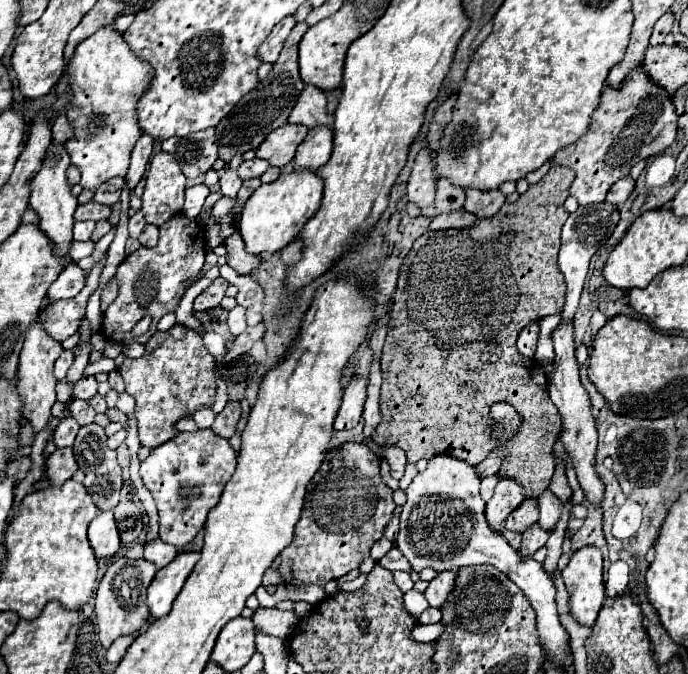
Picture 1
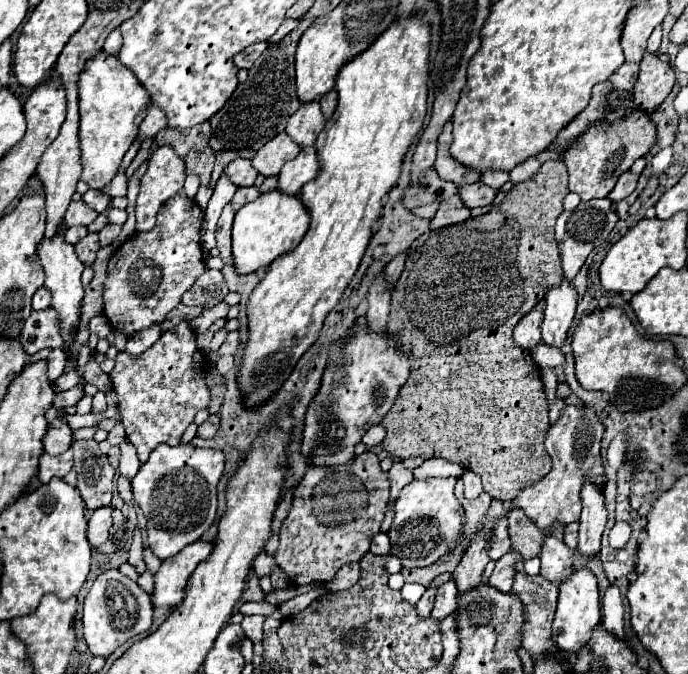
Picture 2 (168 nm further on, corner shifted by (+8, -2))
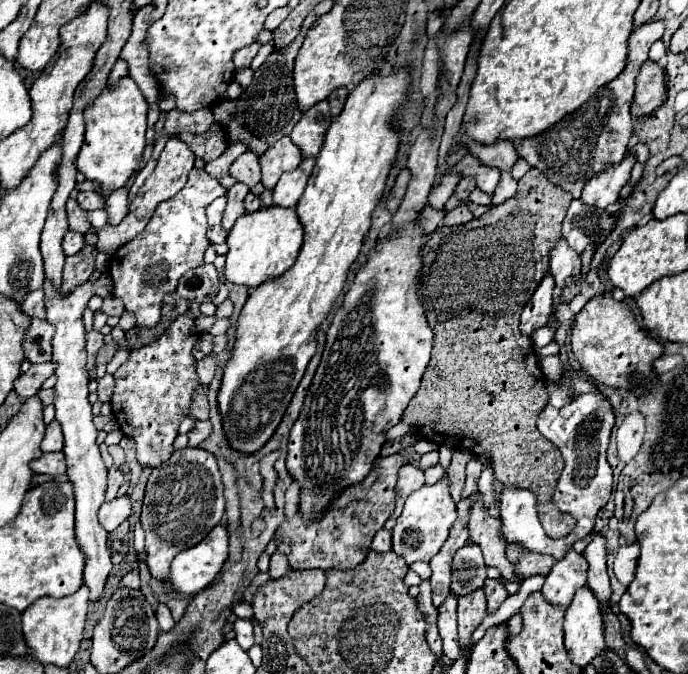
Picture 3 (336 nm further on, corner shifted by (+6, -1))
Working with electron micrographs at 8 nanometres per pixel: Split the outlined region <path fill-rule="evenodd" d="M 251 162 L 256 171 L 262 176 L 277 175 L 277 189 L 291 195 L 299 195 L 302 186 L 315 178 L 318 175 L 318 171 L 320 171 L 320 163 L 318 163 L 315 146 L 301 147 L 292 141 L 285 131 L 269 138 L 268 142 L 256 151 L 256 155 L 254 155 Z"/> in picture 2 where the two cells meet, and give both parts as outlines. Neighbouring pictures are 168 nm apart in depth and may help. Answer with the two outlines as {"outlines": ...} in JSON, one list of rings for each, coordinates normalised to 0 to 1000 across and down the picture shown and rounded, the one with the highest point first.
{"outlines":[[[[414,194],[391,205],[381,220],[372,224],[366,245],[381,261],[404,260],[416,240],[436,227],[438,217],[424,209]]],[[[456,215],[438,218],[426,237],[416,240],[407,252],[403,280],[411,286],[435,289],[439,276],[451,270],[465,254],[465,242]]]]}

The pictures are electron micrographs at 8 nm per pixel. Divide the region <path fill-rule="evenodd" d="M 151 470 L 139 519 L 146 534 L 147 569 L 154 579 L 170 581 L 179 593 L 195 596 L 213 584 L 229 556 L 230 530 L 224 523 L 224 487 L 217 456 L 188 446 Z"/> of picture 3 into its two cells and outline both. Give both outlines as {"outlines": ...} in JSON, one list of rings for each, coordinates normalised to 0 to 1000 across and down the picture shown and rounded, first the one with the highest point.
{"outlines":[[[[286,663],[259,666],[244,684],[219,697],[202,772],[212,792],[214,844],[224,859],[246,864],[253,826],[283,813],[314,779],[326,776],[326,723],[315,677]]],[[[321,776],[283,813],[253,826],[247,844],[249,869],[263,881],[283,884],[310,866],[333,825],[333,794],[328,776]]]]}

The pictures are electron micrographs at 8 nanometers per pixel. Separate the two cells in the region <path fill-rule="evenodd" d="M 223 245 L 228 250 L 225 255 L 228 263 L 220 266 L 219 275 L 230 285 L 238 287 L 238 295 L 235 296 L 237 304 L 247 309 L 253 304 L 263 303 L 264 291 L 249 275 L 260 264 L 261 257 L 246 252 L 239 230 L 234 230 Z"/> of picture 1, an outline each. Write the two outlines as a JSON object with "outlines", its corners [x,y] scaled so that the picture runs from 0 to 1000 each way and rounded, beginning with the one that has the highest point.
{"outlines":[[[[340,341],[340,346],[334,347],[328,358],[324,358],[324,364],[331,371],[327,378],[331,395],[347,407],[360,409],[371,402],[379,389],[379,381],[358,374],[347,341]]],[[[331,392],[320,395],[320,411],[324,411],[334,423],[346,426],[346,438],[342,439],[344,451],[362,457],[368,451],[382,450],[384,432],[374,423],[369,411],[355,409],[343,404]]]]}

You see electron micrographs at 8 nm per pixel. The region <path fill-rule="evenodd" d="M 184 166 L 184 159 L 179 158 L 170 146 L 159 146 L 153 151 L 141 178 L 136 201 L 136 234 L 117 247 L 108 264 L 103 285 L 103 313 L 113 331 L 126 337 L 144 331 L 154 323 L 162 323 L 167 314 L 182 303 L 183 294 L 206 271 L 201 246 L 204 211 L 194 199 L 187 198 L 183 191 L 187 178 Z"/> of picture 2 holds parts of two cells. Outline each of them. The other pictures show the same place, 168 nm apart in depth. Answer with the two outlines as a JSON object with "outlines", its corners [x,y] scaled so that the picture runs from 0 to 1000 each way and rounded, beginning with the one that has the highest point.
{"outlines":[[[[231,217],[214,239],[214,251],[205,264],[202,286],[198,298],[198,344],[221,341],[228,328],[228,318],[235,304],[253,289],[266,283],[269,266],[267,236],[260,234],[247,217]]],[[[262,283],[235,304],[221,341],[198,344],[166,372],[150,423],[150,464],[166,493],[188,500],[190,496],[209,491],[224,479],[235,479],[243,466],[265,450],[266,436],[276,430],[282,417],[297,407],[301,396],[294,383],[292,365],[295,316],[282,295],[272,294],[267,283]]]]}

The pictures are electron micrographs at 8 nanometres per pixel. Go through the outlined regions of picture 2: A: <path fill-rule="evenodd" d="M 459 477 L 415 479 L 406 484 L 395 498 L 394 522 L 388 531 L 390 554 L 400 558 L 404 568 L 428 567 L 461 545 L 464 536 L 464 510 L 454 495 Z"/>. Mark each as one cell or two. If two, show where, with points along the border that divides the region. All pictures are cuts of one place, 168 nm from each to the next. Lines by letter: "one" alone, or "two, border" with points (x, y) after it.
A: one

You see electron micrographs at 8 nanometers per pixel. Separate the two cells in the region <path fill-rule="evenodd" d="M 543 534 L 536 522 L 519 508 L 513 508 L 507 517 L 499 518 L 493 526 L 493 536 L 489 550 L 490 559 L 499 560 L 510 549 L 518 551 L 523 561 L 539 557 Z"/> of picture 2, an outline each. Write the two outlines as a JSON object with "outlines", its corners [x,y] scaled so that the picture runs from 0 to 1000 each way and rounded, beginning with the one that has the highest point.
{"outlines":[[[[746,754],[737,763],[738,792],[744,807],[743,815],[759,823],[760,832],[783,826],[783,812],[788,809],[789,792],[779,774],[765,766],[754,754]]],[[[737,767],[725,769],[717,780],[717,795],[711,816],[712,829],[715,831],[725,831],[744,812],[737,782]]]]}

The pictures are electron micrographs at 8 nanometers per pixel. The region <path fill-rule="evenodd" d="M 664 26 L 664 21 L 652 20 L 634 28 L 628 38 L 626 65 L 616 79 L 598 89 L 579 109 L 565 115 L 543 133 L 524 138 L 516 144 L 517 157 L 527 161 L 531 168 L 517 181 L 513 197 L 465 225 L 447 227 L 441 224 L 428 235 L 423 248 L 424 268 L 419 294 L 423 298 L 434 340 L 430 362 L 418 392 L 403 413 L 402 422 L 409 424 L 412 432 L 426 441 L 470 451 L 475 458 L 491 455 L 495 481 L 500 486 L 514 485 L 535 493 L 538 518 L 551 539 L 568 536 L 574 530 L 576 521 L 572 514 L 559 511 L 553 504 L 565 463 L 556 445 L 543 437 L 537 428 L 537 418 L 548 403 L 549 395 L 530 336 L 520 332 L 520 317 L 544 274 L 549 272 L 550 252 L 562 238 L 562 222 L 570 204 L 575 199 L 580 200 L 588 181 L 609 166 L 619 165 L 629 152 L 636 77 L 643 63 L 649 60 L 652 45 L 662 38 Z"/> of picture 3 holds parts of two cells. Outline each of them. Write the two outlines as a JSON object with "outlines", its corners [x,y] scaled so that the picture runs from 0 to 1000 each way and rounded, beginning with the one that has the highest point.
{"outlines":[[[[948,30],[930,42],[922,42],[913,56],[913,86],[904,108],[869,132],[842,162],[821,171],[789,197],[756,208],[749,217],[751,233],[766,239],[772,249],[785,251],[801,272],[831,288],[833,297],[843,297],[855,269],[885,246],[900,245],[914,226],[924,114],[935,93],[943,89],[948,67],[962,56],[965,39],[965,31]]],[[[770,249],[762,263],[751,269],[750,288],[741,292],[741,295],[735,295],[727,304],[719,304],[719,307],[715,307],[701,320],[686,325],[686,328],[676,331],[676,334],[650,337],[641,332],[629,346],[622,349],[621,359],[615,368],[616,398],[612,404],[609,436],[615,442],[624,484],[626,484],[628,493],[631,493],[629,516],[625,537],[619,543],[608,582],[605,582],[593,604],[590,604],[584,619],[584,626],[594,629],[599,634],[599,641],[608,642],[619,654],[637,657],[640,662],[650,660],[660,666],[683,669],[683,672],[689,674],[690,680],[703,674],[714,675],[714,691],[718,696],[719,714],[725,715],[727,721],[747,720],[756,726],[766,726],[778,731],[782,769],[788,776],[791,789],[801,800],[814,800],[826,795],[834,786],[837,773],[831,767],[831,763],[813,758],[810,751],[804,748],[807,726],[810,726],[810,717],[820,697],[821,687],[808,660],[789,648],[781,635],[781,620],[788,613],[788,608],[791,608],[794,598],[797,598],[798,586],[797,580],[794,580],[794,561],[786,553],[786,546],[783,545],[781,522],[773,515],[770,499],[760,497],[756,493],[754,479],[759,460],[762,460],[763,453],[773,442],[781,423],[785,423],[791,407],[798,404],[799,374],[810,358],[817,353],[817,329],[824,319],[831,298],[831,288],[801,272],[785,251]]]]}

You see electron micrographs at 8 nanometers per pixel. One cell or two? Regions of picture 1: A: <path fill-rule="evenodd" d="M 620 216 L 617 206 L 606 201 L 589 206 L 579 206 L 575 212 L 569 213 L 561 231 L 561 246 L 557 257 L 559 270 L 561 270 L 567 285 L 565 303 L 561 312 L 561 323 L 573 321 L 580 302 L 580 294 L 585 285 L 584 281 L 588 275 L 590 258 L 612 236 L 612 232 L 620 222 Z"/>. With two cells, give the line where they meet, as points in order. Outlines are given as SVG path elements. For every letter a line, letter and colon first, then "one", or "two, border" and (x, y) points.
A: one

